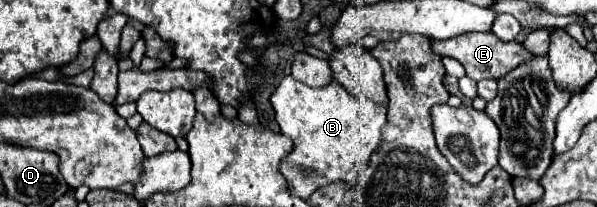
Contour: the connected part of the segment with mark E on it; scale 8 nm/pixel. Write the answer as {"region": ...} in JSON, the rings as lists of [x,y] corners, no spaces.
{"region":[[[468,33],[468,37],[454,37],[452,41],[432,41],[432,47],[440,55],[454,57],[466,69],[466,75],[474,81],[482,79],[500,79],[522,63],[532,61],[532,53],[524,49],[522,43],[504,43],[494,33]]]}

